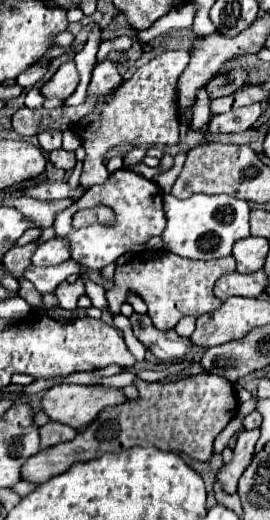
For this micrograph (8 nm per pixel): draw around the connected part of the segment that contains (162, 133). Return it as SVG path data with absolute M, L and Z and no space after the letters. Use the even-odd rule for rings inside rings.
M168 50L132 74L132 78L124 80L116 90L110 94L88 96L94 98L92 112L86 114L78 124L72 126L78 132L82 146L86 150L84 170L80 176L80 184L90 188L94 184L106 182L110 172L106 170L104 156L118 144L176 144L180 140L180 110L178 110L178 94L176 82L184 68L190 64L190 52L186 50Z

